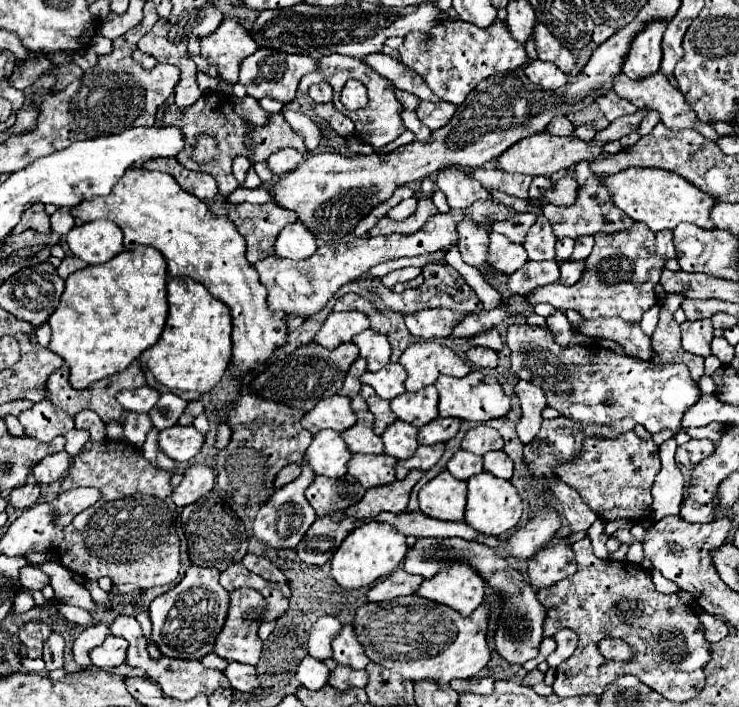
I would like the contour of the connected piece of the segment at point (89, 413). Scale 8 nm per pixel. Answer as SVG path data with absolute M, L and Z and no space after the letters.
M83 410L83 412L79 412L77 418L75 418L75 428L89 430L93 442L101 442L101 440L107 438L107 434L105 434L105 424L101 422L101 418L99 418L93 410Z

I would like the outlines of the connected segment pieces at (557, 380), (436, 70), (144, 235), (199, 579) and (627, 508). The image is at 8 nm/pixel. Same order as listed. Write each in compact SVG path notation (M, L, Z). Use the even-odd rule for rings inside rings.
M529 324L513 326L507 346L511 348L513 374L539 386L545 392L549 406L575 422L609 424L631 418L651 434L663 430L677 434L681 430L683 414L701 398L701 392L685 364L643 362L635 356L613 354L597 344L563 348L555 344L553 334L547 328ZM577 370L581 376L571 376Z
M447 20L433 26L427 34L411 32L405 36L405 44L399 48L401 62L415 70L427 86L445 102L461 104L467 94L487 76L497 72L513 72L527 62L527 54L521 42L513 40L507 24L503 20L495 20L489 28L477 28L475 24L463 20ZM431 36L433 44L427 52L419 50L419 44Z
M137 166L137 168L129 168L129 170L123 174L123 178L113 186L113 192L111 192L109 196L95 196L93 200L87 200L87 202L83 200L81 204L77 204L77 208L71 208L71 216L73 216L73 218L79 218L79 220L83 220L83 222L91 222L91 220L99 220L99 218L107 218L107 220L115 222L115 224L123 230L123 236L127 238L127 250L133 250L133 248L137 248L137 246L151 246L151 248L157 248L157 250L163 254L165 262L167 262L167 272L169 272L169 276L189 276L189 278L197 280L197 282L201 282L215 298L219 298L219 300L223 300L225 304L229 304L231 316L233 316L233 360L231 360L231 362L233 362L233 376L235 376L235 378L245 376L245 374L251 372L257 364L263 364L267 358L271 358L271 354L273 354L273 350L275 350L277 346L281 346L281 344L287 342L287 330L285 330L285 320L287 320L287 316L285 316L283 312L271 312L271 310L267 308L267 292L265 292L265 286L261 286L259 276L257 276L257 270L245 260L245 240L239 236L235 224L233 224L229 218L225 218L225 216L213 216L213 214L209 212L207 204L201 202L199 198L195 198L193 194L181 190L181 186L173 180L173 176L161 174L161 172L151 172L151 170L145 170L145 168L139 168L139 166Z
M191 566L183 580L169 592L157 596L149 604L149 614L153 622L153 640L159 646L159 652L169 658L187 658L201 660L213 650L215 638L223 628L227 616L229 594L219 584L219 570Z
M625 432L613 440L605 438L587 438L583 442L581 454L569 462L555 468L557 476L573 486L581 498L589 504L601 520L645 520L651 516L649 504L653 502L651 486L661 468L657 446L649 440L643 442L635 432Z

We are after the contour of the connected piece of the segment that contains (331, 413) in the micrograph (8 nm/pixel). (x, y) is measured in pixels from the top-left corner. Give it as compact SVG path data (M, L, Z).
M335 394L331 398L323 398L321 402L317 402L315 408L301 418L301 426L309 430L311 434L325 430L325 428L343 432L349 426L353 426L355 420L357 418L349 406L349 398Z

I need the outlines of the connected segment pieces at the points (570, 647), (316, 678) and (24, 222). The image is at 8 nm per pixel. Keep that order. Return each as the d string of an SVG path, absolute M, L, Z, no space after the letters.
M561 630L557 632L555 636L555 642L557 642L557 650L547 658L547 664L551 668L557 668L563 660L567 660L573 652L575 652L575 646L577 646L577 634L573 630Z
M305 656L301 660L301 664L297 666L295 678L301 682L301 686L305 686L309 690L319 690L319 688L323 688L327 684L329 668L321 660Z
M35 204L33 208L25 210L21 216L21 222L13 228L13 234L19 234L19 232L29 230L29 228L43 232L43 234L47 234L51 230L50 216L47 216L44 204Z

